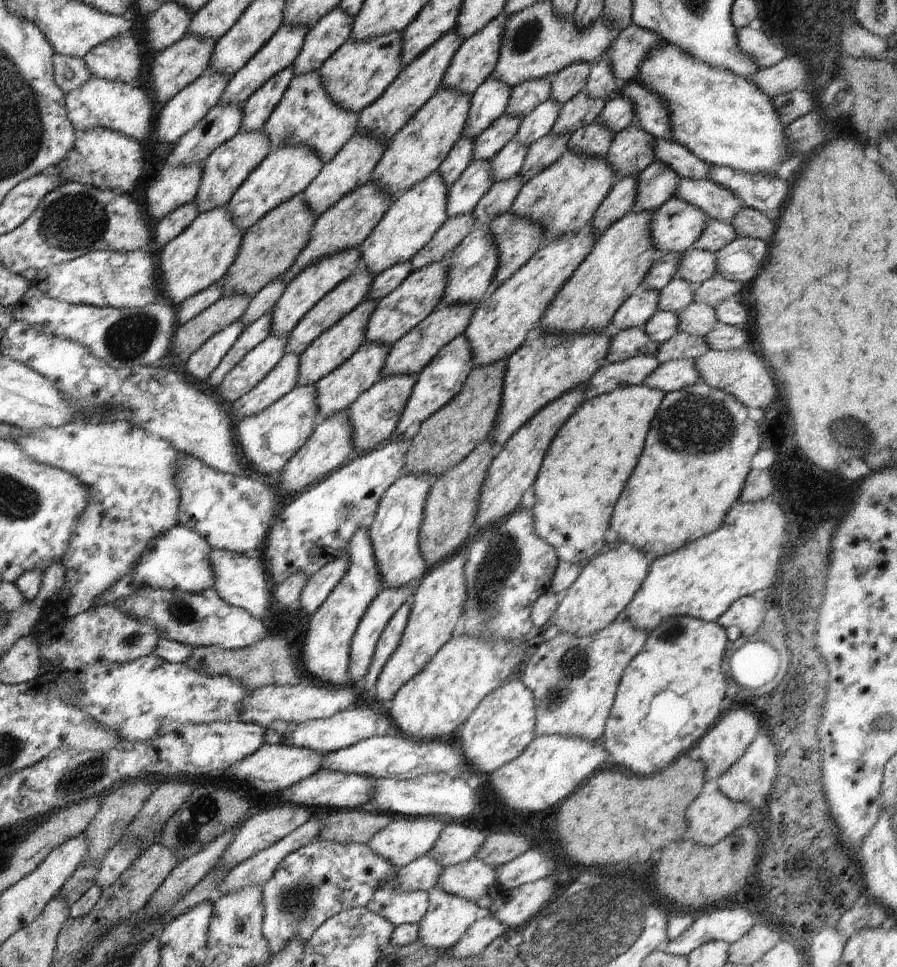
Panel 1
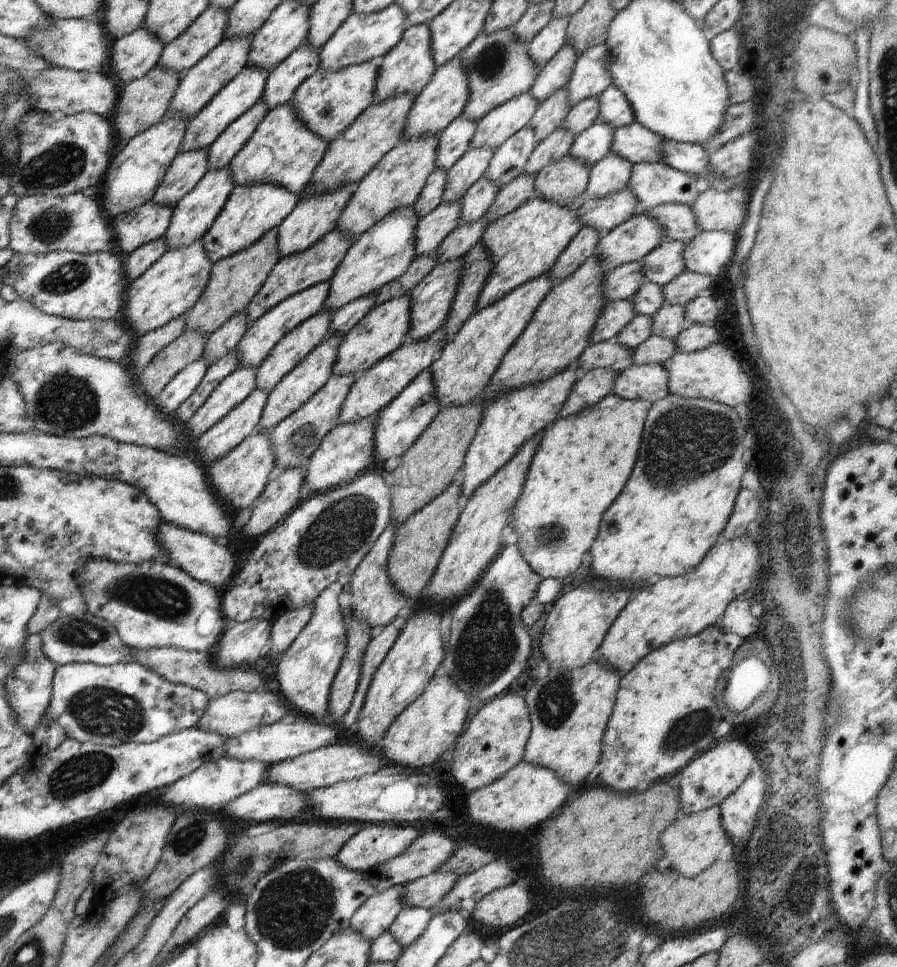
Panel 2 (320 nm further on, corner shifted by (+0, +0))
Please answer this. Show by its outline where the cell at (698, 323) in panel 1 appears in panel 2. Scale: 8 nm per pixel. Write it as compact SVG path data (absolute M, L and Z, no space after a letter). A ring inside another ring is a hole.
M664 303L651 319L652 335L667 339L675 339L680 332L692 325L685 317L685 308L670 303Z

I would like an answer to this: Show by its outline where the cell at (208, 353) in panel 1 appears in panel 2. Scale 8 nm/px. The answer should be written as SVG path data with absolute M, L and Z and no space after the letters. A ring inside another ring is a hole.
M200 358L183 368L156 398L156 405L162 412L174 412L180 404L190 398L196 387L202 382L208 368L207 362Z

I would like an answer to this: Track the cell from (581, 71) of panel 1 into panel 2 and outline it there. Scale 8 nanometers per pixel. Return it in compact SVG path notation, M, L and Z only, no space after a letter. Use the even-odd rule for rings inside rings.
M566 87L557 90L547 101L538 105L532 120L528 123L528 127L534 131L536 142L543 141L560 128L571 108Z

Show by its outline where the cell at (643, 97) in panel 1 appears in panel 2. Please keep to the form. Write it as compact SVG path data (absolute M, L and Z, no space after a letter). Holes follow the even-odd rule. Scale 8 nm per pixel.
M610 85L602 94L599 94L598 101L599 116L596 121L608 123L614 129L634 123L633 110L624 94L614 85Z

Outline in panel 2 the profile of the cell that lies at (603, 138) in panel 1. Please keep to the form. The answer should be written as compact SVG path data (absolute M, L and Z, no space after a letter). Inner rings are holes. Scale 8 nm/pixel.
M566 156L557 163L550 163L535 176L534 197L551 199L570 207L586 196L590 168L579 160Z

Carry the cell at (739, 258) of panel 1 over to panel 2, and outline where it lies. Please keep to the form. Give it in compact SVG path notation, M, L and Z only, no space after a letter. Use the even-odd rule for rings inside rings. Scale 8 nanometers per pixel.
M702 231L684 242L682 258L686 271L710 275L718 279L724 268L732 265L738 241L732 231Z

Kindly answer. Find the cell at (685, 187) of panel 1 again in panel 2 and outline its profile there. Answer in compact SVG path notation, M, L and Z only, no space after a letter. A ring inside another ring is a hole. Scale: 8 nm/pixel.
M658 161L657 163L633 163L627 188L639 200L636 210L644 212L646 209L664 203L680 203L689 206L698 193L705 191L710 186L702 179Z

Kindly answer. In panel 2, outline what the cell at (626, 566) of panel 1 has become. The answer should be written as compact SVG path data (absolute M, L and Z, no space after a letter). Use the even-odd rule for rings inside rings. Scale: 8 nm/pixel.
M592 585L575 588L558 597L548 611L549 617L542 622L539 651L542 652L543 660L551 669L561 671L586 666L592 661L592 654L599 649L608 629L629 600L630 590L595 590Z

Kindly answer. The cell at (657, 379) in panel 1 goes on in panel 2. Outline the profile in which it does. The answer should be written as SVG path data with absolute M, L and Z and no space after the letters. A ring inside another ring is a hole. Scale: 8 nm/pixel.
M660 364L630 365L614 379L610 395L656 402L668 395L668 371Z

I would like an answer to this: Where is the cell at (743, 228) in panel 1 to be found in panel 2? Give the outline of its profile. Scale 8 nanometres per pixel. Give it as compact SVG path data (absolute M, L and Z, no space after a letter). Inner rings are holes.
M718 187L708 188L698 193L689 207L694 211L698 226L702 231L732 231L736 234L743 223L744 216L747 215L747 206L732 199L726 189Z

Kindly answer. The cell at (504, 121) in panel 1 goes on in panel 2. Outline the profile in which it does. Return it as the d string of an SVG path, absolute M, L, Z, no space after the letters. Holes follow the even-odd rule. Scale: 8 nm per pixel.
M468 149L456 164L447 170L443 202L460 201L468 188L484 176L492 155L492 149Z

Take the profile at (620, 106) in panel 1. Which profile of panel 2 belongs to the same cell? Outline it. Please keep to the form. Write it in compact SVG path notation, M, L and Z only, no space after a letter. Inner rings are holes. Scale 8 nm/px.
M595 121L574 138L569 156L591 167L610 154L613 132L614 128L608 123Z

